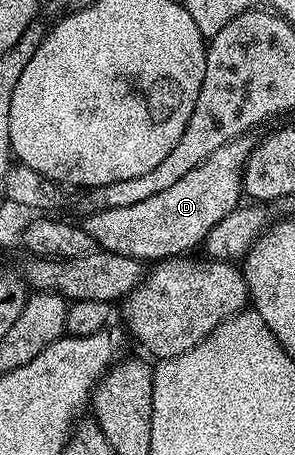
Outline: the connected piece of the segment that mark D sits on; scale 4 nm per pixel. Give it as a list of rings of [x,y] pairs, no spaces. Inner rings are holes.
[[[245,134],[226,142],[226,146],[218,146],[218,150],[214,150],[214,154],[206,158],[206,162],[194,166],[194,170],[190,170],[190,174],[183,176],[179,182],[174,182],[174,186],[154,194],[151,198],[145,198],[135,206],[118,206],[118,210],[91,213],[85,219],[88,221],[83,221],[82,224],[86,234],[94,238],[97,249],[122,254],[126,258],[134,258],[141,262],[180,258],[191,253],[188,252],[191,248],[199,249],[210,230],[214,230],[214,226],[218,226],[218,222],[222,222],[222,218],[230,215],[235,208],[241,207],[244,164],[258,143],[257,137],[254,137],[255,135]]]

